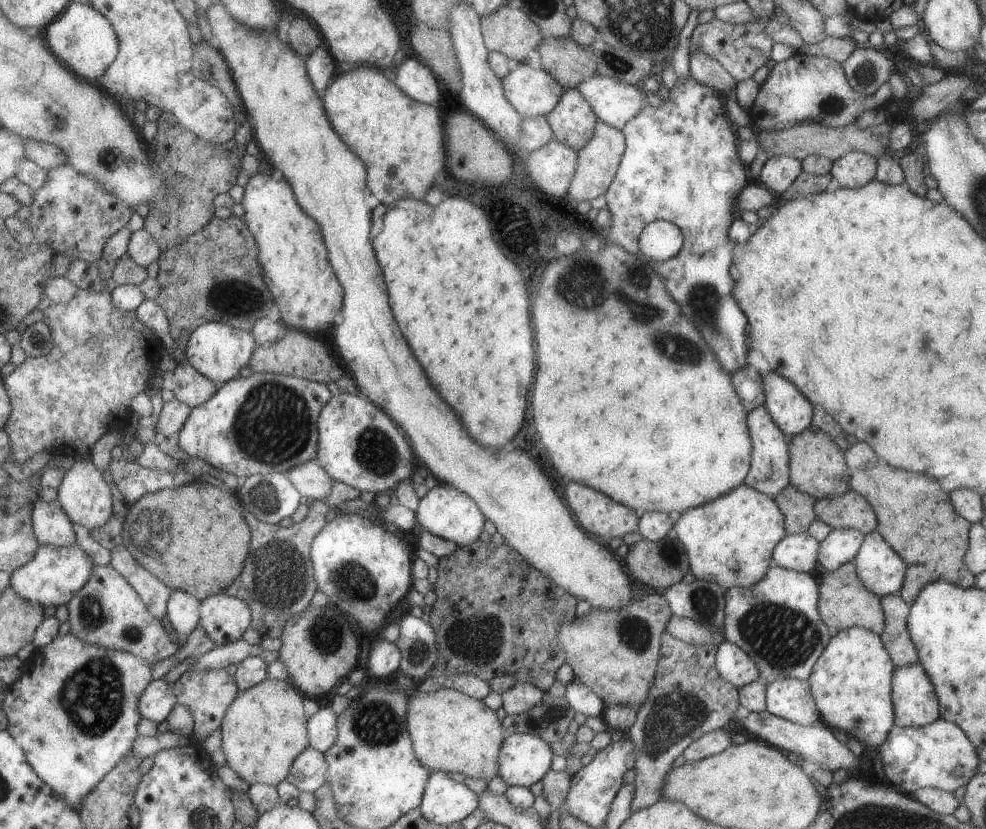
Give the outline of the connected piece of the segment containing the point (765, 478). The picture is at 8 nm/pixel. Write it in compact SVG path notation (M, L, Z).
M766 406L747 412L747 426L752 442L750 471L744 483L767 496L775 498L786 486L790 485L790 454L788 437L782 433L778 424L772 420Z

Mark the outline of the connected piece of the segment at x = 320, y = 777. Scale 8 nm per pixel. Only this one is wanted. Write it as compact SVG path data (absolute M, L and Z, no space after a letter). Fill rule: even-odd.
M309 747L294 760L285 780L294 784L301 792L314 793L327 782L327 770L325 754Z

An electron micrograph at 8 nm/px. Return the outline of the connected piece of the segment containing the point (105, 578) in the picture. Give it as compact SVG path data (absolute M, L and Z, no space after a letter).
M94 565L90 580L72 596L66 608L70 612L71 634L88 644L128 652L150 664L168 659L178 651L178 643L170 632L148 612L136 590L111 565Z

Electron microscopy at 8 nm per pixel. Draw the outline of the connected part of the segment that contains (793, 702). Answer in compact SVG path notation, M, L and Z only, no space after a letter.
M782 678L766 684L767 712L801 726L821 722L808 681Z

